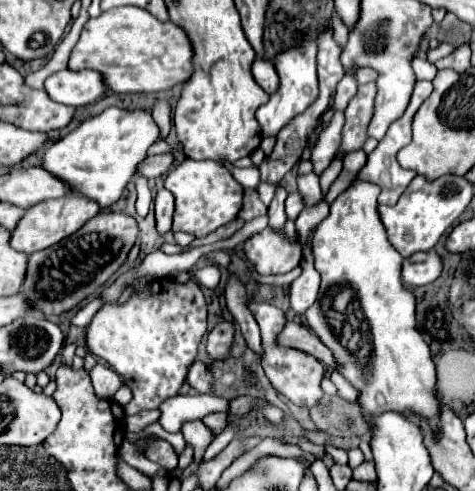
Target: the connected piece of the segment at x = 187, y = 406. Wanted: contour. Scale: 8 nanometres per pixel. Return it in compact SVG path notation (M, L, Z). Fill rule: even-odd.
M175 395L175 397L169 397L159 405L159 411L161 411L159 425L165 431L175 433L181 429L181 423L203 419L207 415L207 407L223 407L223 399L215 397L215 395Z

